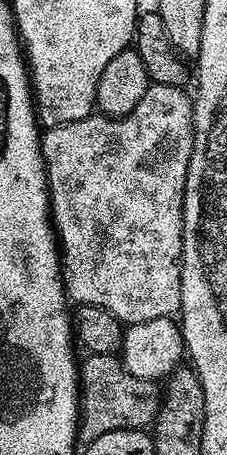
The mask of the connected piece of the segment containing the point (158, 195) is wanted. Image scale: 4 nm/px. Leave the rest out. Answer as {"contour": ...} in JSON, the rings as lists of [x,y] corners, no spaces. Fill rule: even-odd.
{"contour":[[[150,83],[149,89],[139,98],[135,110],[126,116],[94,114],[45,128],[41,138],[41,157],[45,160],[45,178],[49,184],[49,211],[59,241],[61,279],[65,282],[68,299],[74,305],[90,304],[107,310],[122,325],[151,322],[151,318],[172,317],[181,311],[181,251],[183,250],[183,198],[187,186],[187,166],[193,149],[193,101],[184,87]]]}

